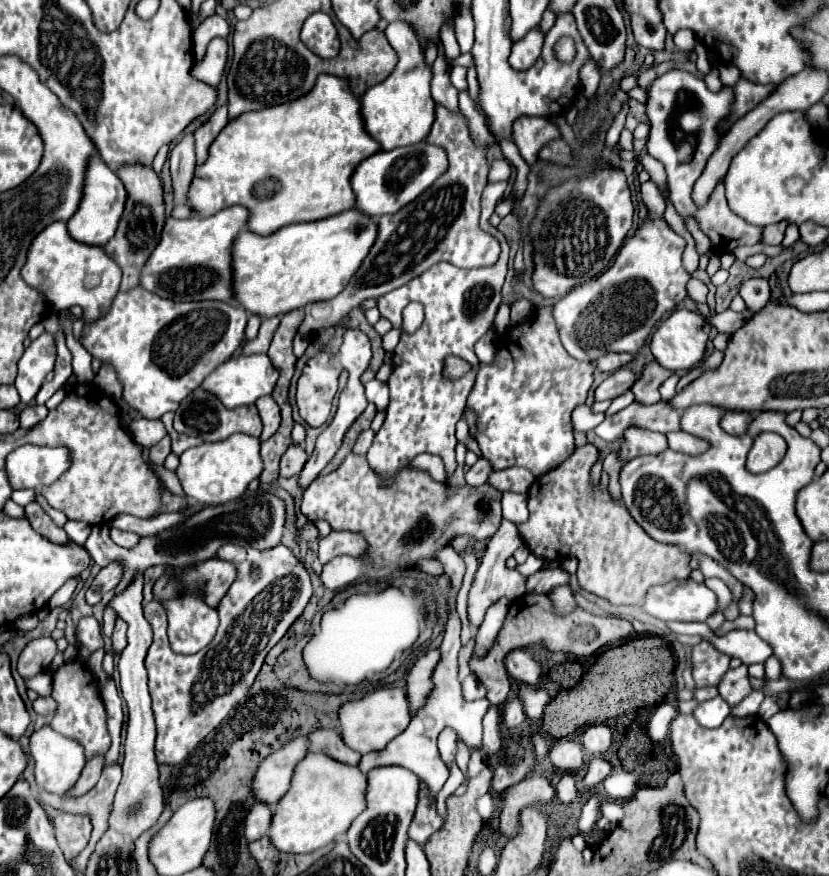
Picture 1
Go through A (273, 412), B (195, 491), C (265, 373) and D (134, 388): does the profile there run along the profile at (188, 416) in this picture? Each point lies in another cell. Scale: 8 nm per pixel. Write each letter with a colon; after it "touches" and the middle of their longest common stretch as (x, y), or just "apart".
A: touches (260, 418)
B: touches (229, 436)
C: touches (222, 400)
D: touches (187, 395)

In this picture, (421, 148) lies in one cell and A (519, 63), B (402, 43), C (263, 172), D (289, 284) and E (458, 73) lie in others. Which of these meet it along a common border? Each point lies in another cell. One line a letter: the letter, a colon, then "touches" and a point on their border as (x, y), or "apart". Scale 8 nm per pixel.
A: apart
B: touches (403, 146)
C: touches (353, 172)
D: touches (366, 213)
E: apart

